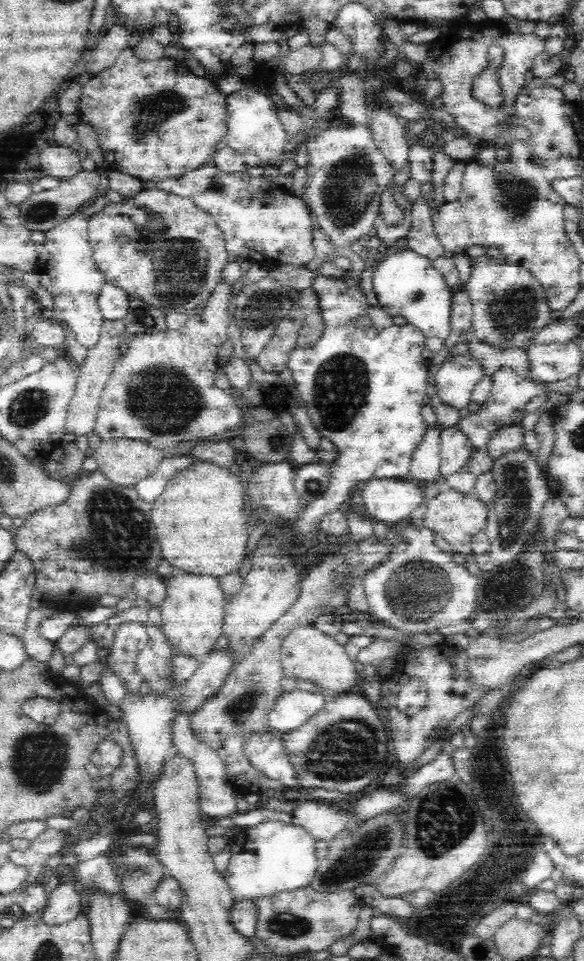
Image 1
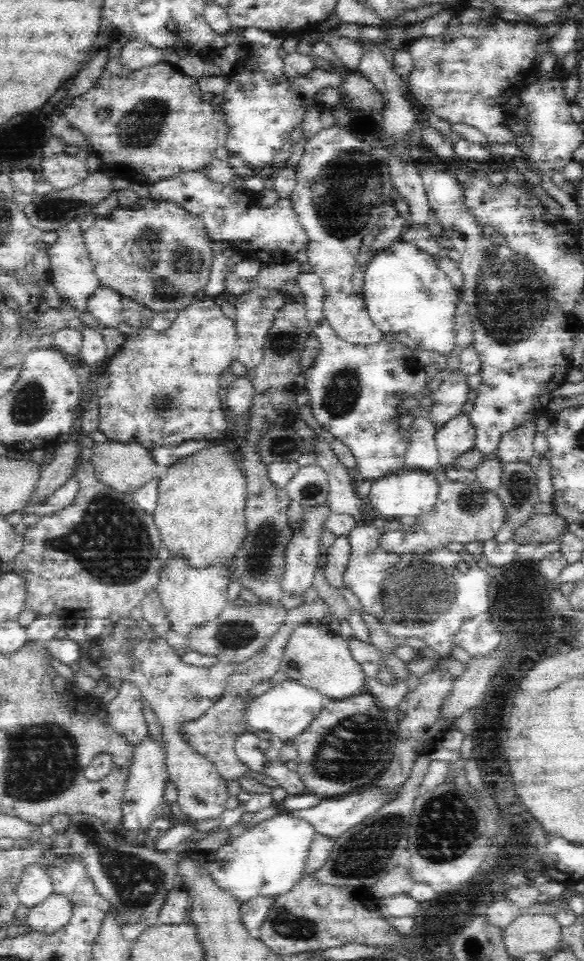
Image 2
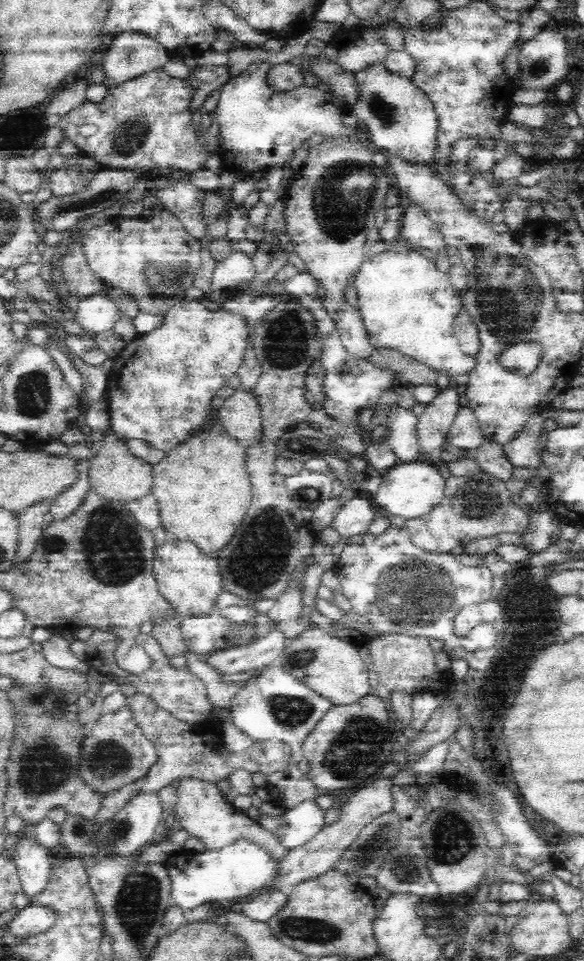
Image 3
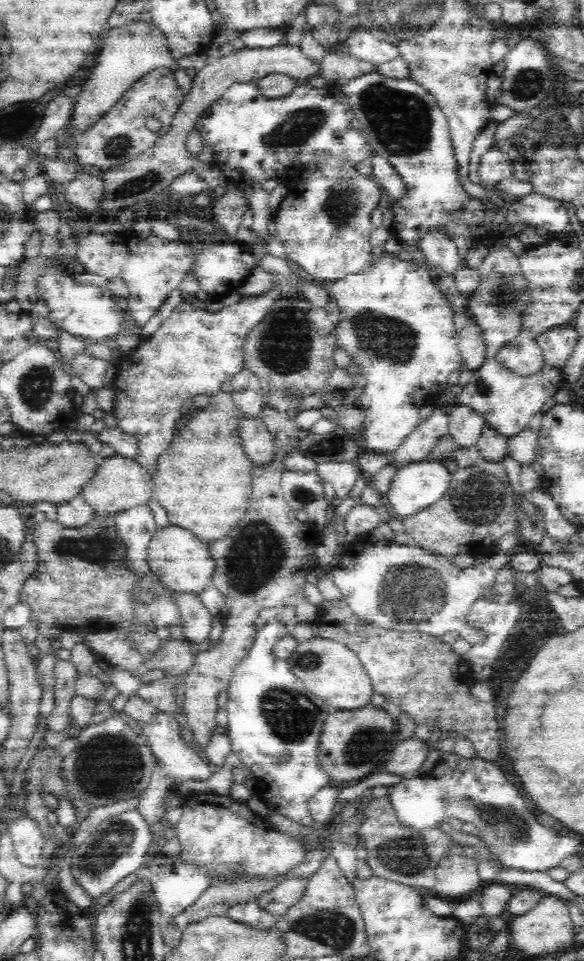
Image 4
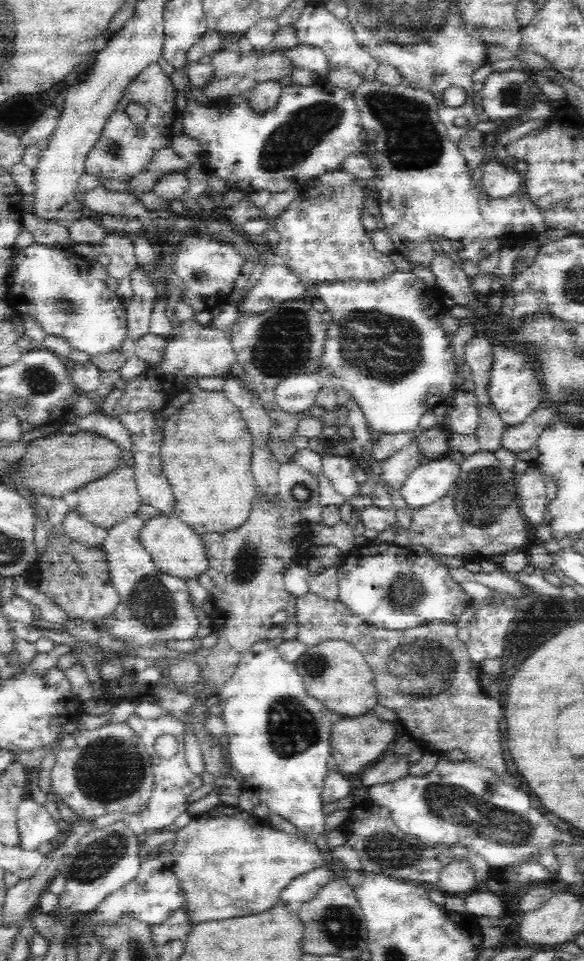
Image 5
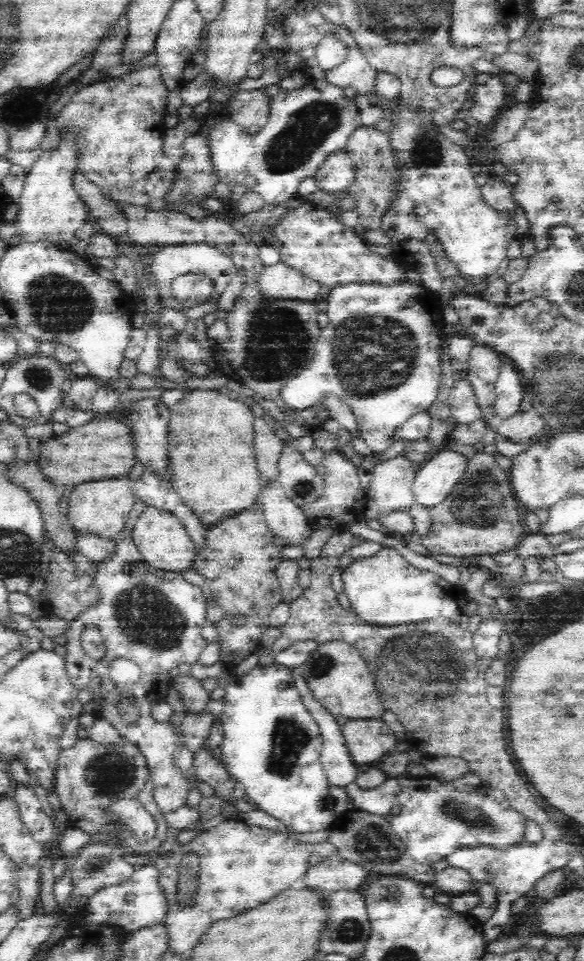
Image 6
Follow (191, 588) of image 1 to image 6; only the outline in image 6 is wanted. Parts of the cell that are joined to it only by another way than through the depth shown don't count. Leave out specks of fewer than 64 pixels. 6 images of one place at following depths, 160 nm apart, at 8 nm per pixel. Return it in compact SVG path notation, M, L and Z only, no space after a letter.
M144 505L140 510L132 530L131 540L140 551L143 559L154 569L183 572L193 564L194 545L190 536L174 514L163 508Z

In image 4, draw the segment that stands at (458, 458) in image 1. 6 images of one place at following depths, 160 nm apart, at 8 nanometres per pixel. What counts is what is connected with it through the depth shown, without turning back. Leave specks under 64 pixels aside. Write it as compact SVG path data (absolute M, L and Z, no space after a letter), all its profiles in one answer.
M456 403L448 412L450 428L448 435L459 446L473 446L485 428L485 421L478 411L470 409L468 404Z

